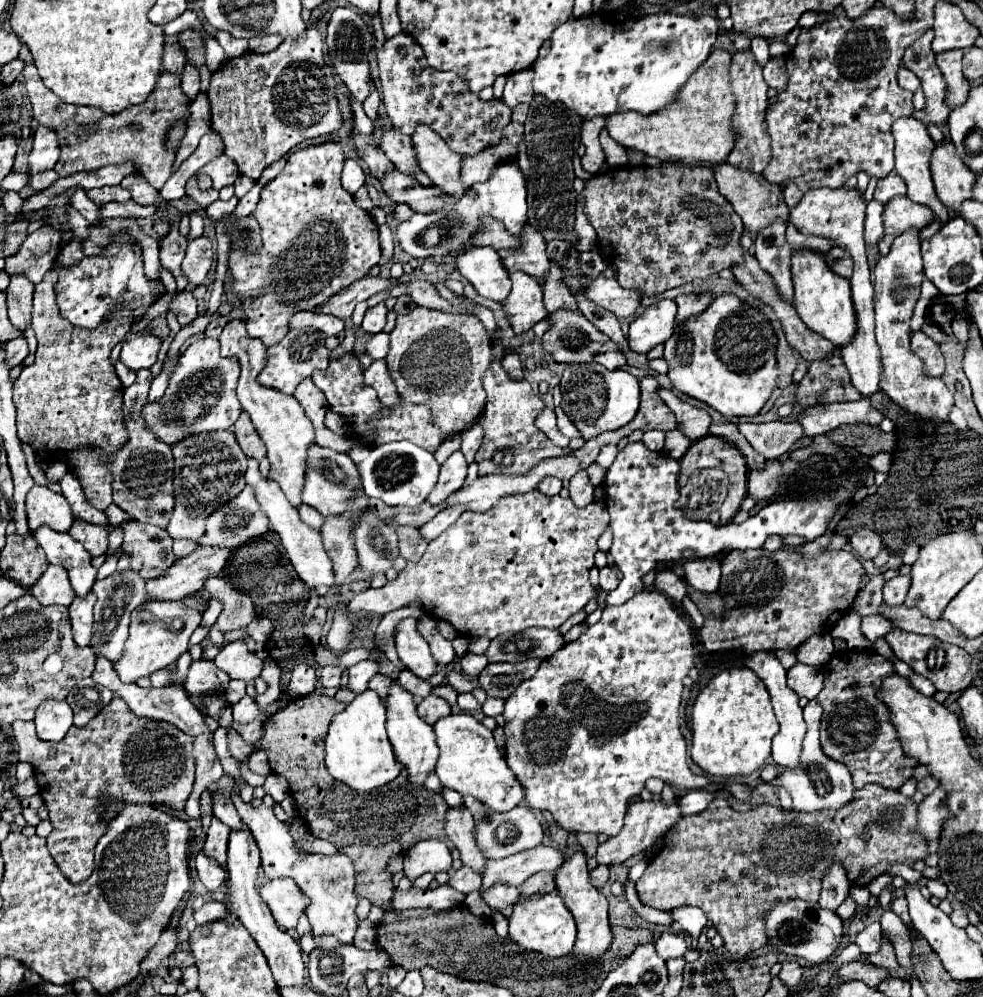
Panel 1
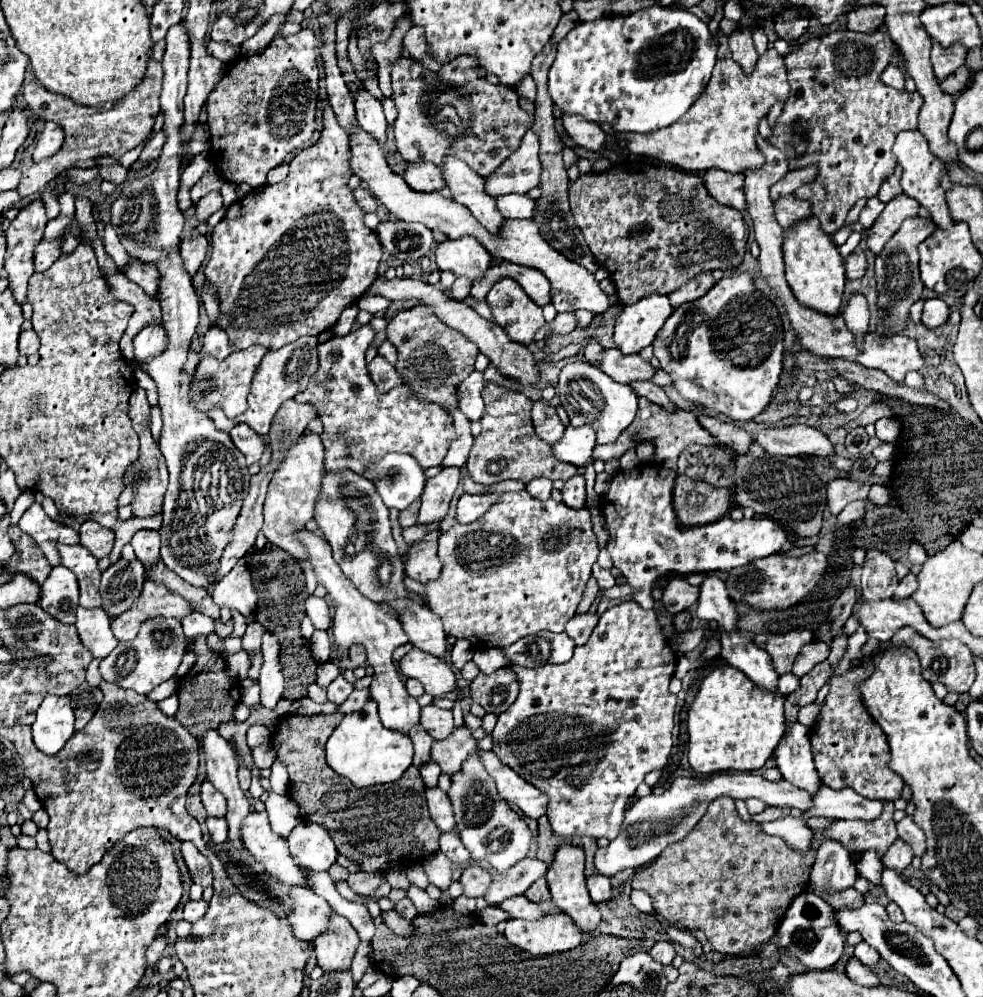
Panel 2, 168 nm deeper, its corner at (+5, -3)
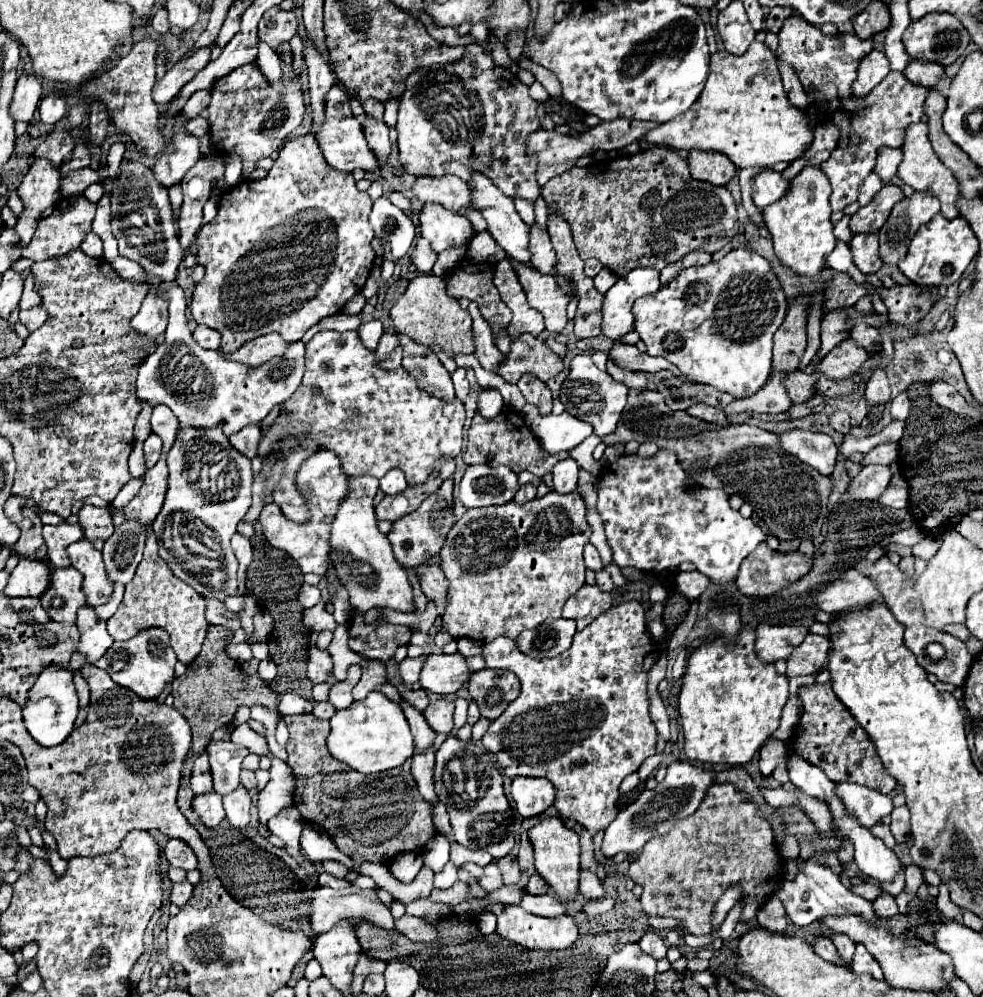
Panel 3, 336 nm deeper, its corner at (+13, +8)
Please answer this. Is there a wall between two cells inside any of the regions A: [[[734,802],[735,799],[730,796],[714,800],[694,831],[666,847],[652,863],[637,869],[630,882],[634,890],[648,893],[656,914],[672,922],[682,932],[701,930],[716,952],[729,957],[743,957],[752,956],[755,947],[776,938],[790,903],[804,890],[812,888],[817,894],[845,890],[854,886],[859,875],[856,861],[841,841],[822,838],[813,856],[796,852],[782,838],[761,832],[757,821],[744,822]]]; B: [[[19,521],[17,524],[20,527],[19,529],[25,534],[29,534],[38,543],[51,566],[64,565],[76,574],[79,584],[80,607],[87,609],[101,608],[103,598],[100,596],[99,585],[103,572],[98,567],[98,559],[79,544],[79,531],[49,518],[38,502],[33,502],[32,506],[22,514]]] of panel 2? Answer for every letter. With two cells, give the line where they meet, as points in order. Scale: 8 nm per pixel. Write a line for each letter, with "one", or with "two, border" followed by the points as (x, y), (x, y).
A: two, border (813, 856), (814, 861), (808, 877), (810, 887)
B: two, border (78, 543), (60, 543), (56, 547), (61, 564)

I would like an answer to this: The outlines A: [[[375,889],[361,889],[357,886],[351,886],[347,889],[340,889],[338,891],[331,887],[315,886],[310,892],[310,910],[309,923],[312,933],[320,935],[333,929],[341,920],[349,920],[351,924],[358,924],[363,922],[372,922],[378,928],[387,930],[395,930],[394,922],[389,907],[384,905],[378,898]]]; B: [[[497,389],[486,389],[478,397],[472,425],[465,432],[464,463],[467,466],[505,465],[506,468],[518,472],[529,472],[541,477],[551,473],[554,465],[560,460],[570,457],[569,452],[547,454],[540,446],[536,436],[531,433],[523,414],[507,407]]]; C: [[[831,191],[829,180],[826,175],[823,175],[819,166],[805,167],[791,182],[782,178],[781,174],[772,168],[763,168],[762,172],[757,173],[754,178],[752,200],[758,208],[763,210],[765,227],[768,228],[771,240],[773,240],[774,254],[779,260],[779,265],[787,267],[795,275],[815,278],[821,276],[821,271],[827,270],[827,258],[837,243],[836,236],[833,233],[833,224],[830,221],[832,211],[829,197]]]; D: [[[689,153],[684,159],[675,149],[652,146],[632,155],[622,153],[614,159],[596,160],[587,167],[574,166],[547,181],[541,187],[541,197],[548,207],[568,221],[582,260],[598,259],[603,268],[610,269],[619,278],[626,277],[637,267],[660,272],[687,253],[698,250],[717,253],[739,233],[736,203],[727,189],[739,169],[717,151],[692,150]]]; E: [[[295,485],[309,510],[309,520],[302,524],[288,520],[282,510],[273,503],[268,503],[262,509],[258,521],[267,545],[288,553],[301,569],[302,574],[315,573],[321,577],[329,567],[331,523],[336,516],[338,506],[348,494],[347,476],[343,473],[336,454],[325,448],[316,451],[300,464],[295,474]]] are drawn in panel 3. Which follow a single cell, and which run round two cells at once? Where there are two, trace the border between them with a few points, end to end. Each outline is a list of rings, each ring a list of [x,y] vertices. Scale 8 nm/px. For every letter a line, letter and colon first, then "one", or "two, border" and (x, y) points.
A: one
B: two, border (505, 406), (491, 417), (486, 417), (477, 410)
C: two, border (790, 182), (785, 194), (763, 210)
D: two, border (687, 159), (688, 170), (694, 178), (726, 186)
E: one

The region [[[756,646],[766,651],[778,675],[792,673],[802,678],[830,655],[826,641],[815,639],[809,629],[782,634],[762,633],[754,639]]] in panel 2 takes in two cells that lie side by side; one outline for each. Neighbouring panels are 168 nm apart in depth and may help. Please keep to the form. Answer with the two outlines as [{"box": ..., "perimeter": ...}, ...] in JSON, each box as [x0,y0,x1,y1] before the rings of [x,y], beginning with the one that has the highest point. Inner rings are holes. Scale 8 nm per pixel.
[{"box":[754,629,815,675],"perimeter":[[[809,629],[782,634],[762,633],[754,639],[756,646],[770,656],[774,671],[778,675],[791,673],[802,647],[806,647],[813,640],[815,636]]]},{"box":[791,640,831,679],"perimeter":[[[813,640],[810,644],[806,644],[806,647],[802,647],[791,673],[795,674],[798,679],[802,678],[802,676],[811,672],[817,664],[824,662],[830,652],[831,647],[826,641]]]}]

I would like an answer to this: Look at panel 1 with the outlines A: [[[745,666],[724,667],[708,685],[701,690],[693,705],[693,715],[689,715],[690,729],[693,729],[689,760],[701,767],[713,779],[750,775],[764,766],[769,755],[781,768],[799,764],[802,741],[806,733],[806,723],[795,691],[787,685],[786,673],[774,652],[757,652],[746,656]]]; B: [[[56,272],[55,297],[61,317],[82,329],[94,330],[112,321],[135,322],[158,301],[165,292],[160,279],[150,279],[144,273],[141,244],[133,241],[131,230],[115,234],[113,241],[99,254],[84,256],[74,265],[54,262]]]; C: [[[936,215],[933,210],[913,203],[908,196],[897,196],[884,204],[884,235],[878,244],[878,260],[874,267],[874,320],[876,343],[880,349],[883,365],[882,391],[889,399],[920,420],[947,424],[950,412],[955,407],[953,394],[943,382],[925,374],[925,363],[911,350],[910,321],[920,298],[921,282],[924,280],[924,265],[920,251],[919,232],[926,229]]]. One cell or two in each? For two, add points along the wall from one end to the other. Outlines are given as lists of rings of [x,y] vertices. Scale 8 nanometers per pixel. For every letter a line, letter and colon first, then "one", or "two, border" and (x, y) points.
A: two, border (745, 666), (762, 680), (770, 696), (772, 711), (779, 727), (771, 739), (772, 754)
B: one
C: two, border (919, 231), (914, 228), (905, 230), (890, 244), (888, 251), (884, 255), (879, 255)

